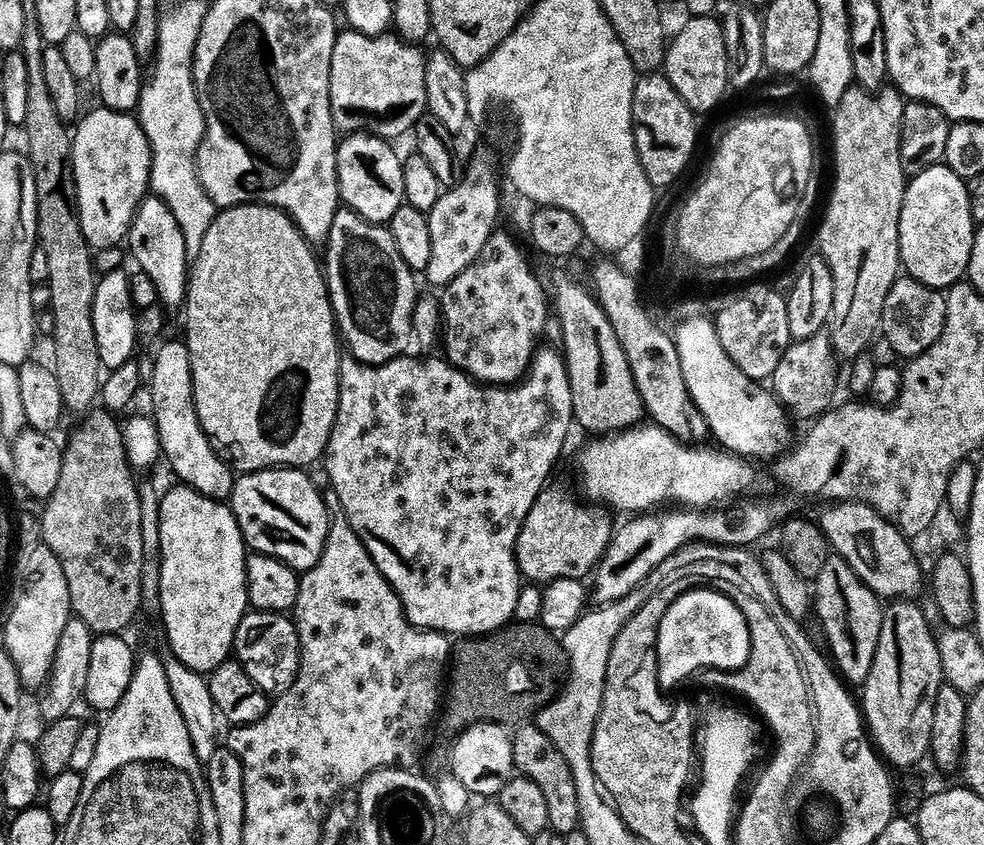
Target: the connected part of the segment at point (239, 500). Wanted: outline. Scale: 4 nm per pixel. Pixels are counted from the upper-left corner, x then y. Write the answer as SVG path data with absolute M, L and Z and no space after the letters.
M267 468L264 472L249 472L236 481L230 497L230 512L234 517L235 527L242 530L244 542L253 553L281 560L298 574L312 569L322 558L328 541L330 515L314 481L307 471L299 468Z

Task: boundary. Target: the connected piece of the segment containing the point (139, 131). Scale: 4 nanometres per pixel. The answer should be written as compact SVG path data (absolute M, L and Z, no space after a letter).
M103 106L97 107L97 112L92 112L88 117L85 115L79 121L80 129L75 129L72 137L72 177L76 180L76 209L80 211L80 225L82 234L86 238L89 248L99 250L99 248L112 248L115 244L123 245L127 241L128 234L132 230L132 220L136 217L136 212L140 208L140 203L146 199L150 192L152 183L152 147L148 145L148 139L144 133L144 128L135 115L127 112L112 112Z

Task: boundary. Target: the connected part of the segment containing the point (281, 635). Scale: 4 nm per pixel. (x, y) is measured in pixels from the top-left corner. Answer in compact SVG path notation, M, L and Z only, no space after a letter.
M249 611L238 626L234 656L246 674L250 674L252 681L269 697L286 695L300 673L300 635L295 623L278 612Z

